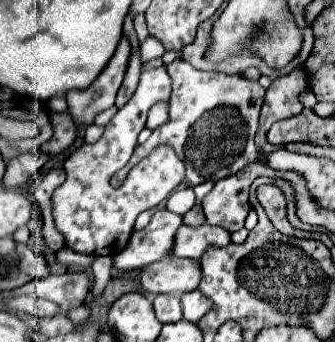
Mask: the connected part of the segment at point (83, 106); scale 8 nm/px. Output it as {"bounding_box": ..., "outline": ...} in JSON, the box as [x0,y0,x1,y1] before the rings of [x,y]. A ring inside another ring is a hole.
{"bounding_box":[66,36,132,124],"outline":[[[122,36],[114,56],[100,72],[100,76],[94,80],[94,84],[90,84],[86,90],[74,90],[66,94],[68,112],[74,116],[74,122],[92,124],[98,112],[114,106],[130,56],[132,56],[132,44],[126,36]]]}

